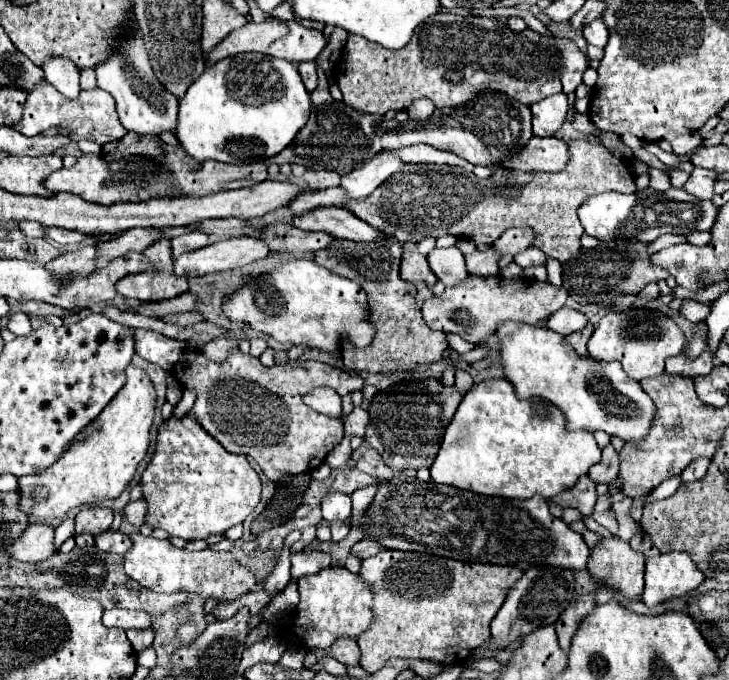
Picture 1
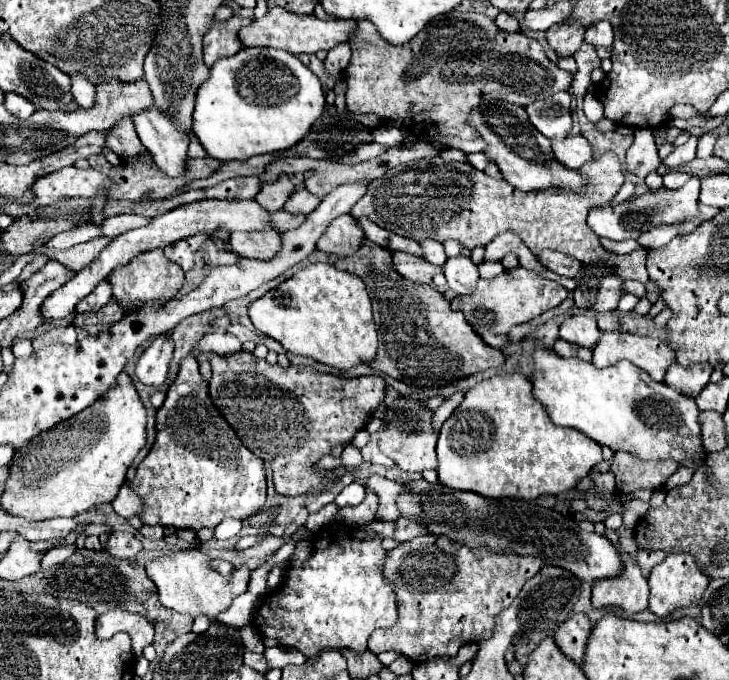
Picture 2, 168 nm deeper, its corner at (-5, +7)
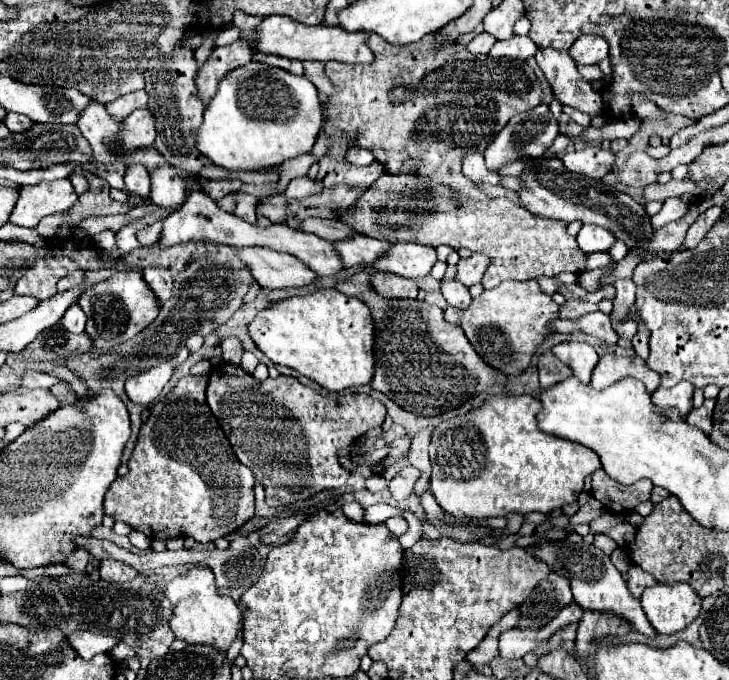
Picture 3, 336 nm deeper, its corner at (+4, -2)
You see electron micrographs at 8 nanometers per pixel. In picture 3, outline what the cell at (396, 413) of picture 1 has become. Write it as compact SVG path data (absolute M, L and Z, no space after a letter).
M407 462L407 466L401 472L397 472L397 476L389 482L389 490L391 490L393 498L395 500L407 498L413 492L413 486L419 480L419 476L421 476L421 472Z

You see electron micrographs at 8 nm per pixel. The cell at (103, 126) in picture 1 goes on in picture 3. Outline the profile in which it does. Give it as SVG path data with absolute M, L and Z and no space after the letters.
M127 166L125 172L125 186L133 194L141 194L143 198L149 198L151 192L151 182L149 182L149 172L145 166Z

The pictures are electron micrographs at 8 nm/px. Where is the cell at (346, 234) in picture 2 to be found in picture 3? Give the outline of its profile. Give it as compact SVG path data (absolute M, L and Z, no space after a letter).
M351 234L347 240L337 240L335 250L341 254L341 262L345 268L353 266L371 266L379 256L383 256L389 248L389 242L373 240L363 234Z

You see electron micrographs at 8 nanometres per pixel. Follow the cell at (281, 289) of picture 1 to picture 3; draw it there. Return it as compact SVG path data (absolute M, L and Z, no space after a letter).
M335 288L273 302L249 322L255 346L275 364L297 370L333 392L369 384L373 378L373 320L369 308Z

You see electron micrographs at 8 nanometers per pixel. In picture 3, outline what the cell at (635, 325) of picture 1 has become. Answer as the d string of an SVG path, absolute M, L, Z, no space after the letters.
M605 354L599 358L599 362L591 374L591 386L597 390L603 390L625 376L633 376L633 378L641 380L645 384L647 392L653 392L661 380L661 376L655 370L651 370L647 366L647 362L639 356Z

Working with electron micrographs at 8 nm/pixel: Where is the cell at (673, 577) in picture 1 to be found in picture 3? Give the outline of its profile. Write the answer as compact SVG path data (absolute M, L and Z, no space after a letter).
M657 582L641 594L641 606L659 634L673 634L699 616L701 598L689 584Z

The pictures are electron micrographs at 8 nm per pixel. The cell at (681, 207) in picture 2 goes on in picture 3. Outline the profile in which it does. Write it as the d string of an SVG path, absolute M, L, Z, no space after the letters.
M585 224L577 234L577 244L587 254L609 250L615 244L615 240L617 238L613 238L611 230L605 230L603 226L593 226L593 224Z

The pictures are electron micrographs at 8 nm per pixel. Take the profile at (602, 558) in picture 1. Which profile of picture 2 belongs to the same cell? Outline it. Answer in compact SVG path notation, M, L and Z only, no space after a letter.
M620 553L624 561L622 577L614 581L596 581L592 585L592 607L620 607L626 613L638 613L648 609L648 581L640 573L638 565L626 555Z

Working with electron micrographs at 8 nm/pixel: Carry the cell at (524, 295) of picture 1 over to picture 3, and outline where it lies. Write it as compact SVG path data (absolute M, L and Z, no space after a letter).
M535 280L525 282L501 282L491 290L483 290L481 296L473 298L465 310L447 308L445 320L463 328L467 340L475 352L493 368L507 376L519 376L535 354L535 350L547 338L547 324L559 318L559 306L551 296L543 294Z

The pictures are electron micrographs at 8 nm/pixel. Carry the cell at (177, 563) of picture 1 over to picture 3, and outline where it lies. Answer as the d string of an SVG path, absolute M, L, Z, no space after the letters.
M191 568L187 574L169 580L163 592L173 608L169 626L177 638L187 640L187 644L211 644L219 650L227 650L231 642L237 638L241 610L233 598L219 594L215 576L209 568Z

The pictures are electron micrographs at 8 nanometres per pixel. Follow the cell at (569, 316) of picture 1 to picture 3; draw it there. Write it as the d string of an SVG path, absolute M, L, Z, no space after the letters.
M569 340L569 342L561 342L561 344L553 346L551 352L561 362L565 362L581 382L589 384L591 372L595 368L597 360L599 360L599 356L597 356L597 352L595 352L595 348L591 344Z

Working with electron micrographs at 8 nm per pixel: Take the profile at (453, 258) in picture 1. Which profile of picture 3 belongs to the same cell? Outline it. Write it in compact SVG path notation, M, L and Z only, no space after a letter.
M441 280L441 294L445 296L449 306L455 308L467 308L471 304L471 294L467 286L461 286L461 282L453 280Z

